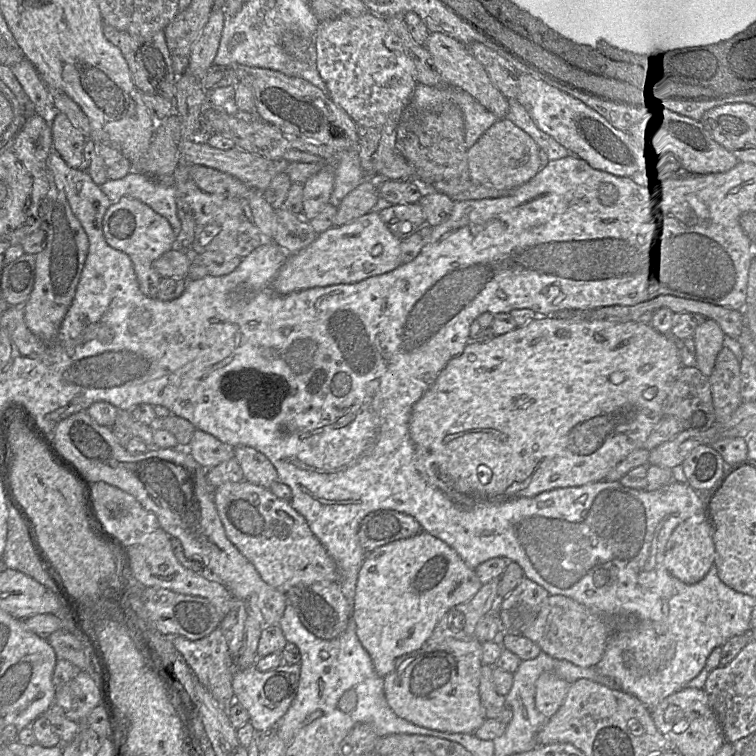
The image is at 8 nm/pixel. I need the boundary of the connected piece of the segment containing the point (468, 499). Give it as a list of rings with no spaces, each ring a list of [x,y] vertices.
[[[540,316],[488,342],[470,341],[463,353],[447,364],[435,383],[413,405],[409,432],[418,469],[429,484],[439,488],[454,504],[462,508],[471,508],[479,501],[534,497],[556,488],[577,487],[605,480],[607,474],[629,453],[642,448],[649,434],[664,418],[664,403],[682,367],[674,339],[657,332],[651,324],[636,322],[570,321]]]

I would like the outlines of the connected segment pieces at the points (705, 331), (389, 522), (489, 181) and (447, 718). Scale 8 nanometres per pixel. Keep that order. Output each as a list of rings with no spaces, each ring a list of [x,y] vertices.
[[[706,320],[698,326],[692,339],[696,345],[697,368],[706,377],[714,371],[718,354],[724,347],[725,334],[713,320]]]
[[[381,509],[365,516],[358,530],[358,538],[362,548],[370,553],[390,542],[413,537],[421,531],[421,525],[412,516]]]
[[[507,118],[499,119],[467,150],[469,180],[495,189],[516,189],[542,168],[539,151],[526,132]]]
[[[472,637],[468,640],[457,640],[454,638],[448,638],[441,643],[436,645],[424,645],[420,650],[411,652],[409,654],[403,655],[399,657],[395,661],[395,665],[385,677],[383,677],[383,689],[385,698],[387,700],[388,705],[394,711],[394,713],[417,726],[422,726],[424,728],[438,730],[442,732],[449,733],[473,733],[477,730],[486,719],[485,708],[483,707],[480,700],[479,693],[479,683],[480,683],[480,672],[482,667],[482,643],[479,642],[475,637]]]

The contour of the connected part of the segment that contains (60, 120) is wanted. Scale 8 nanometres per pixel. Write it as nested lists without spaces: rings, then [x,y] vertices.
[[[63,113],[51,116],[54,150],[68,166],[85,170],[84,147],[87,137]]]

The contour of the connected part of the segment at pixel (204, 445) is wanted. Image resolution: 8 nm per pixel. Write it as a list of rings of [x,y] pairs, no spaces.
[[[196,429],[188,453],[205,469],[213,468],[232,457],[233,448],[213,435]]]

